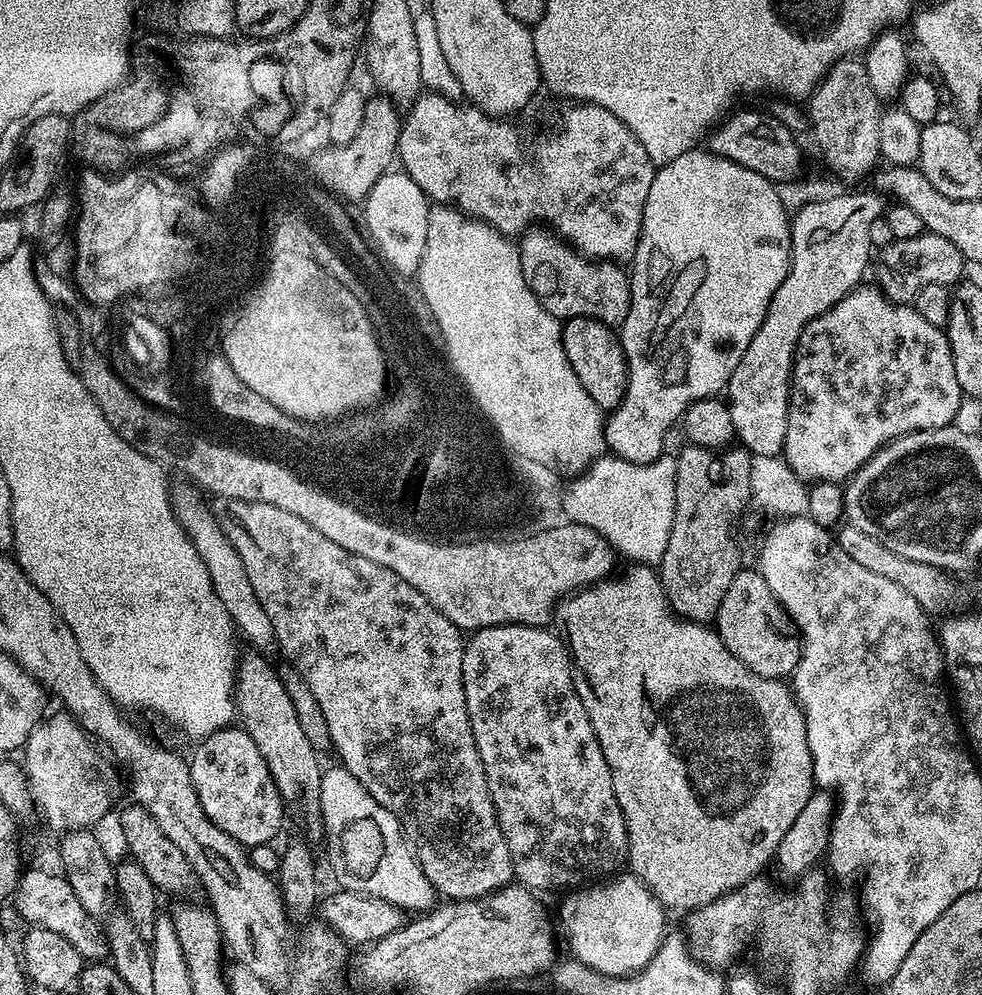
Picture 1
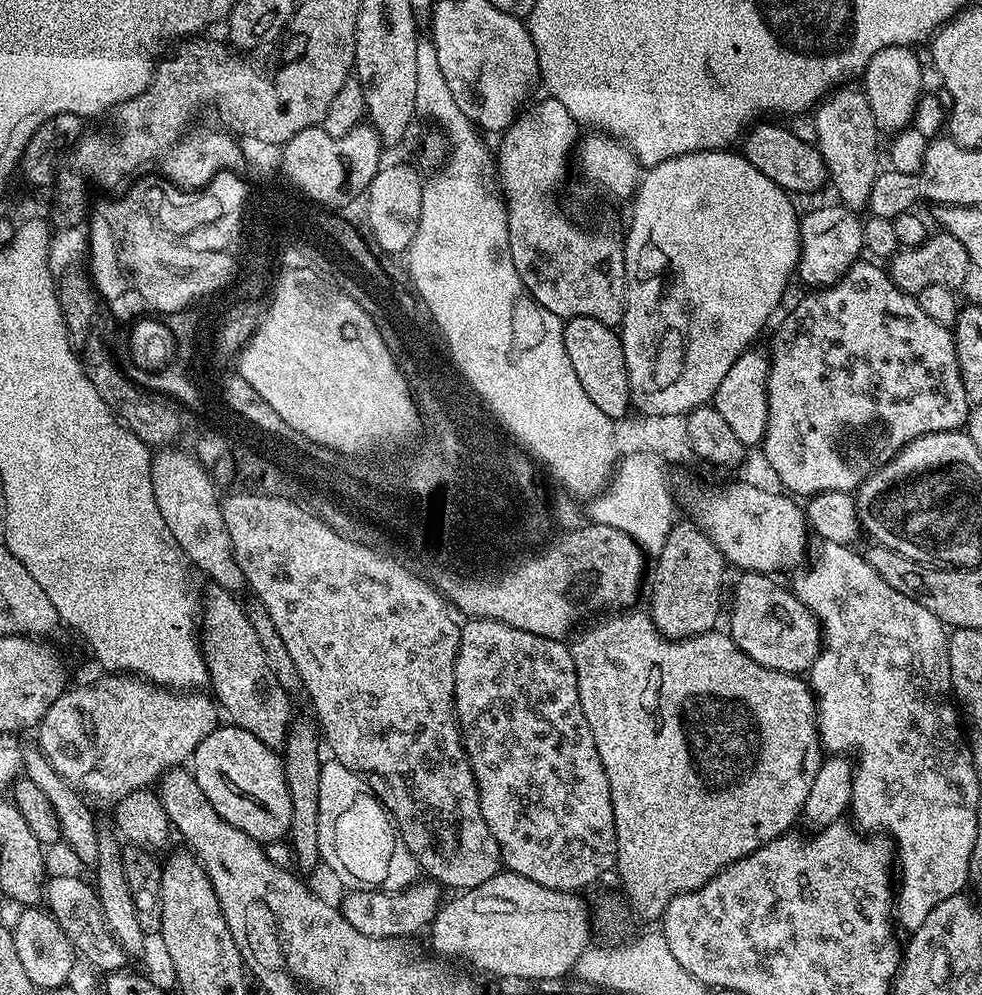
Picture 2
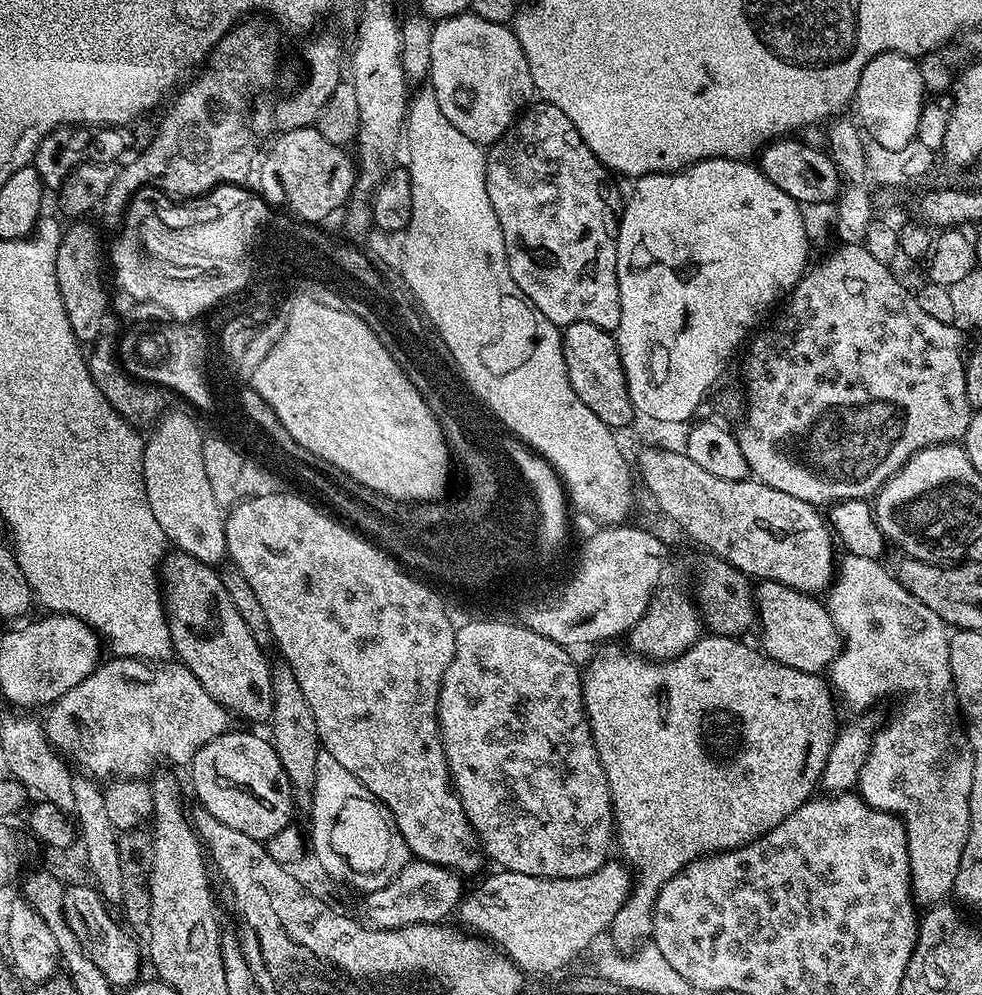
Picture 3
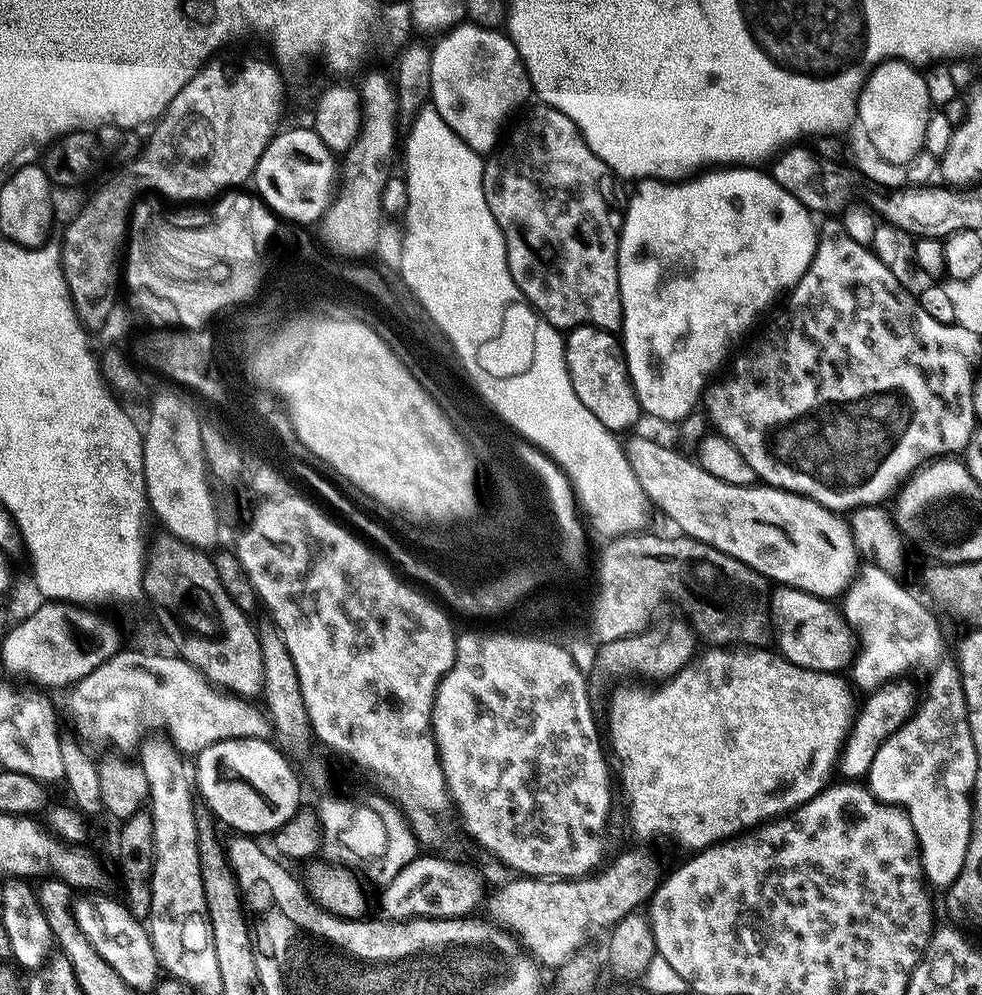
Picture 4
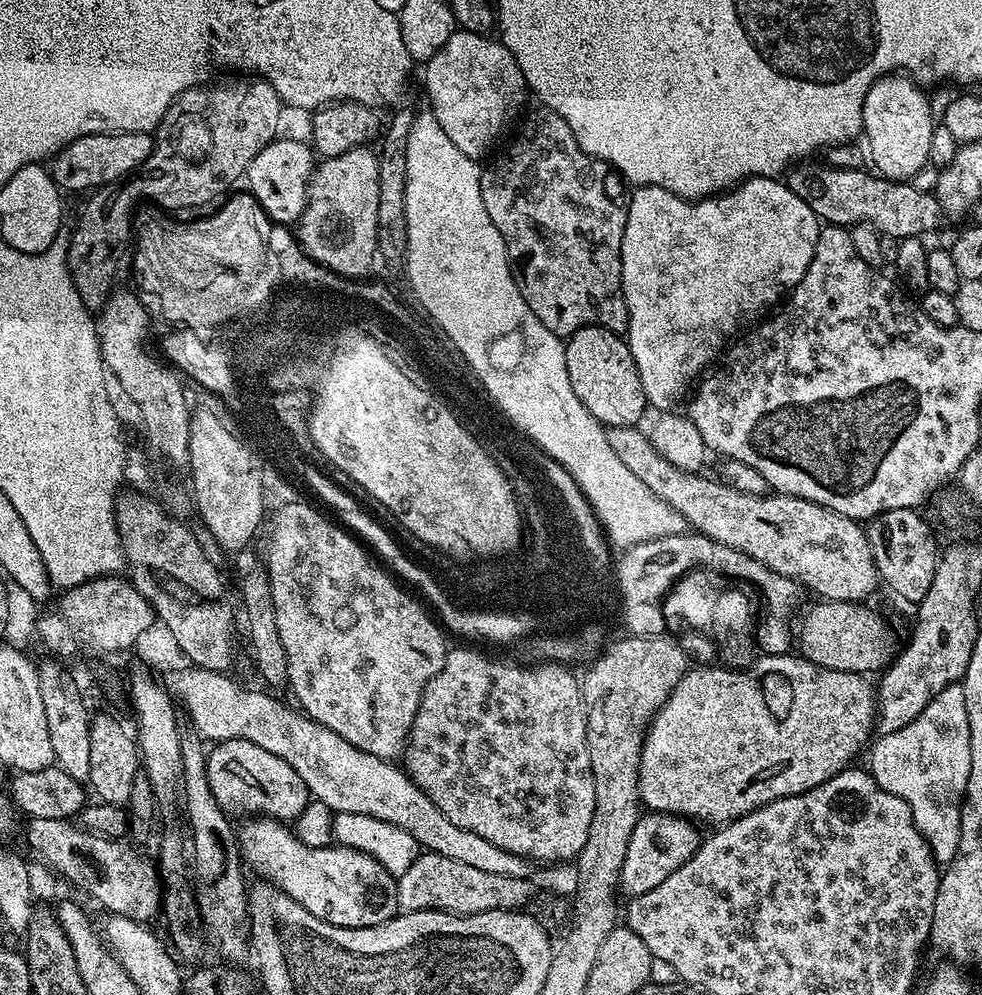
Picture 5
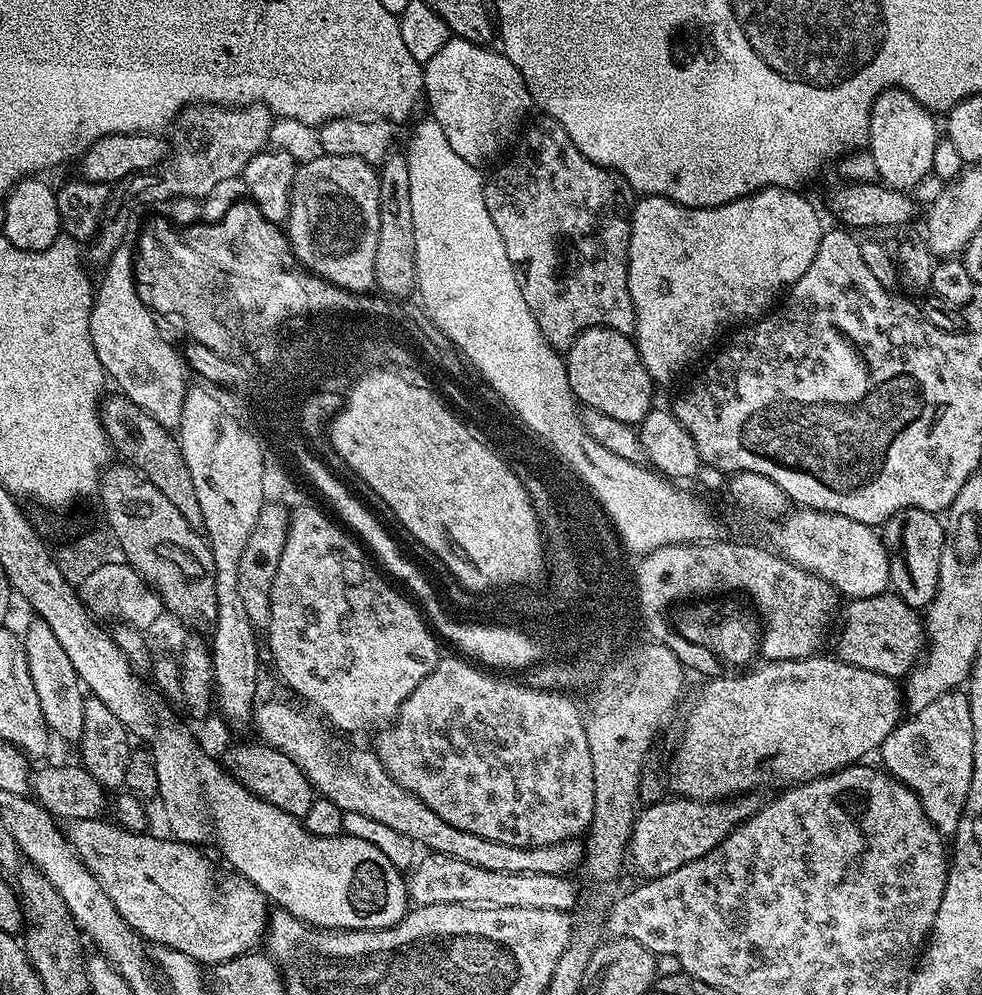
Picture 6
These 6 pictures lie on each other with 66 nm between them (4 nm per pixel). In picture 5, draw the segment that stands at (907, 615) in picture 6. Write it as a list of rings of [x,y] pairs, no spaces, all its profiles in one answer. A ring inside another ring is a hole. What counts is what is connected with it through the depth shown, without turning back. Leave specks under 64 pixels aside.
[[[821,599],[820,604],[812,604],[808,609],[804,612],[804,617],[800,620],[800,628],[798,624],[798,631],[795,633],[794,640],[798,645],[800,644],[800,649],[798,649],[799,655],[803,657],[805,660],[809,660],[810,662],[814,662],[818,666],[826,666],[830,670],[846,670],[847,672],[858,672],[861,674],[873,674],[872,672],[879,673],[881,670],[887,669],[888,666],[892,663],[894,659],[894,650],[892,652],[892,647],[895,646],[896,640],[892,637],[892,632],[888,629],[888,624],[883,620],[882,617],[879,616],[876,612],[871,612],[867,607],[869,606],[864,602],[853,602],[850,600],[825,600]]]

